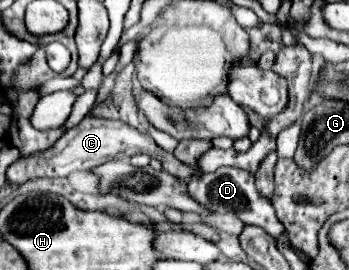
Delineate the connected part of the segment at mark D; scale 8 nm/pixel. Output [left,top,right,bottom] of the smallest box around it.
[188,166,286,238]

